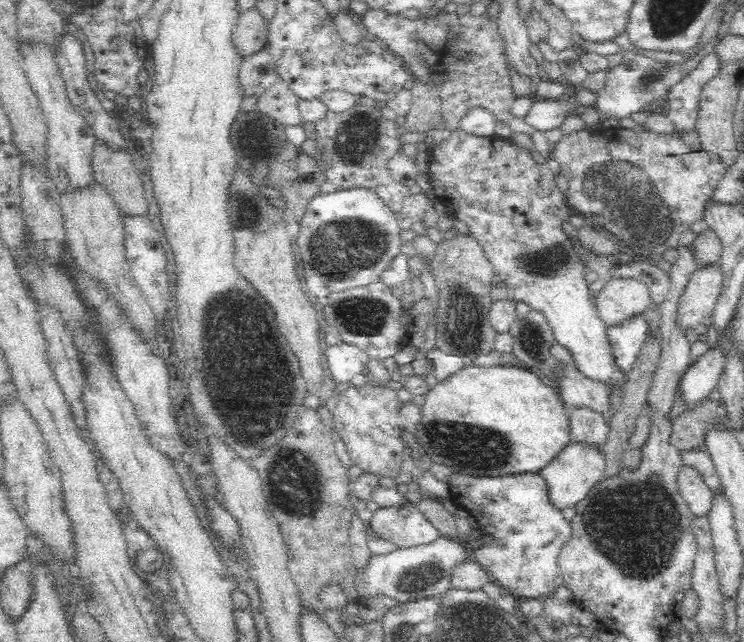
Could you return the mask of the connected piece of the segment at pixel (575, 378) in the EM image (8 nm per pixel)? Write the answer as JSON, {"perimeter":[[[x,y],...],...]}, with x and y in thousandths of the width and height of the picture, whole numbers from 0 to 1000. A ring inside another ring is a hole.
{"perimeter":[[[761,570],[761,592],[755,595],[751,614],[759,639],[772,639],[774,632],[780,632],[790,634],[806,646],[823,642],[819,598],[790,589],[777,573]]]}

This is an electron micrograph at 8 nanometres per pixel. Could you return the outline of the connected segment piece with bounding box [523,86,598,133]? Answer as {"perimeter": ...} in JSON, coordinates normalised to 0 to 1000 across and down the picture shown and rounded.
{"perimeter":[[[778,134],[762,148],[747,154],[722,154],[710,178],[703,184],[718,202],[738,206],[753,201],[755,192],[766,181],[774,181],[788,168],[800,168],[804,142]]]}

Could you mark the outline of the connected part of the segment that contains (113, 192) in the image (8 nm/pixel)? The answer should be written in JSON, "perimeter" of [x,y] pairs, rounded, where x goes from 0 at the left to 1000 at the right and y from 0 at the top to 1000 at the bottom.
{"perimeter":[[[129,221],[124,249],[126,274],[134,293],[141,302],[152,310],[152,316],[161,329],[165,340],[199,338],[199,316],[196,315],[194,296],[191,296],[191,274],[176,245],[169,237],[151,237],[147,231]]]}

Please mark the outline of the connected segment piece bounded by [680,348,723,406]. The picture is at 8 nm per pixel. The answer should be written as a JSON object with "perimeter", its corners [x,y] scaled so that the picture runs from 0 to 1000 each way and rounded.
{"perimeter":[[[953,544],[938,564],[925,572],[914,595],[915,614],[925,632],[954,614],[962,604],[969,575],[969,555]]]}

